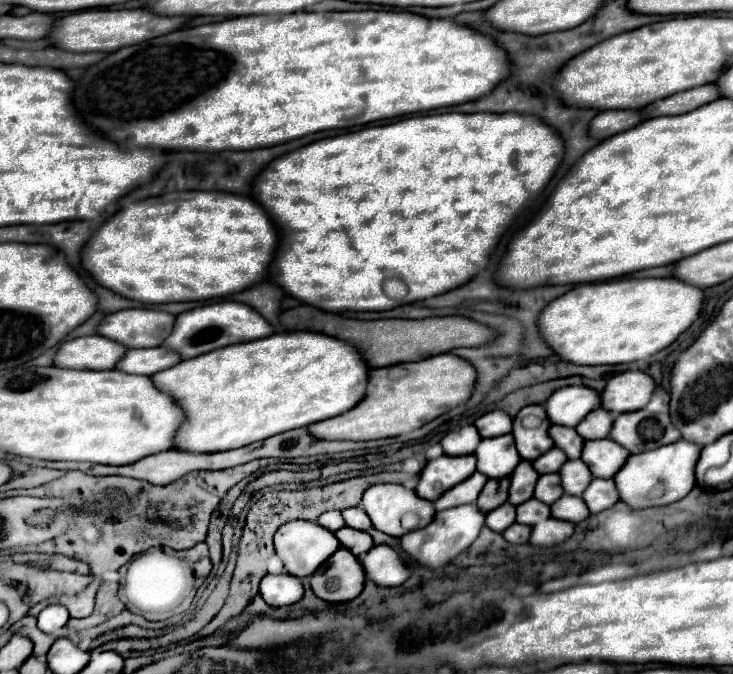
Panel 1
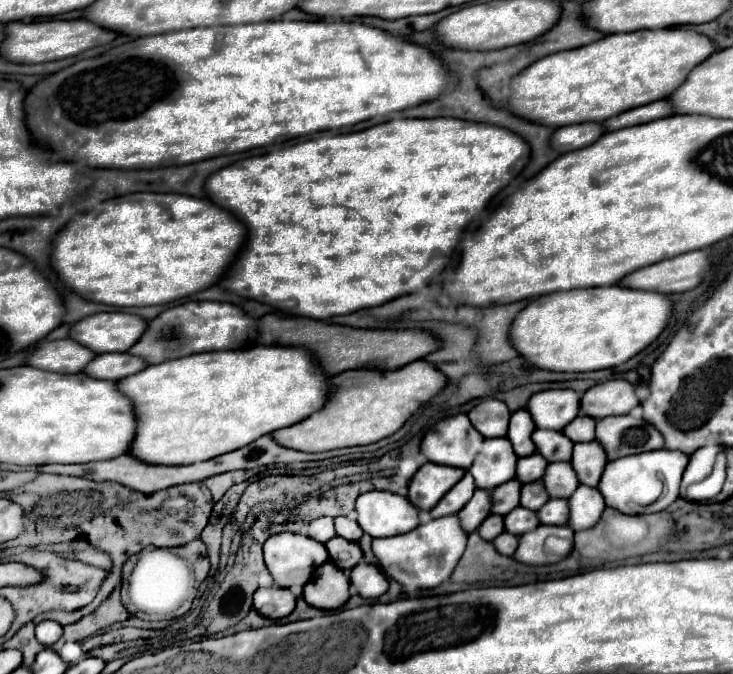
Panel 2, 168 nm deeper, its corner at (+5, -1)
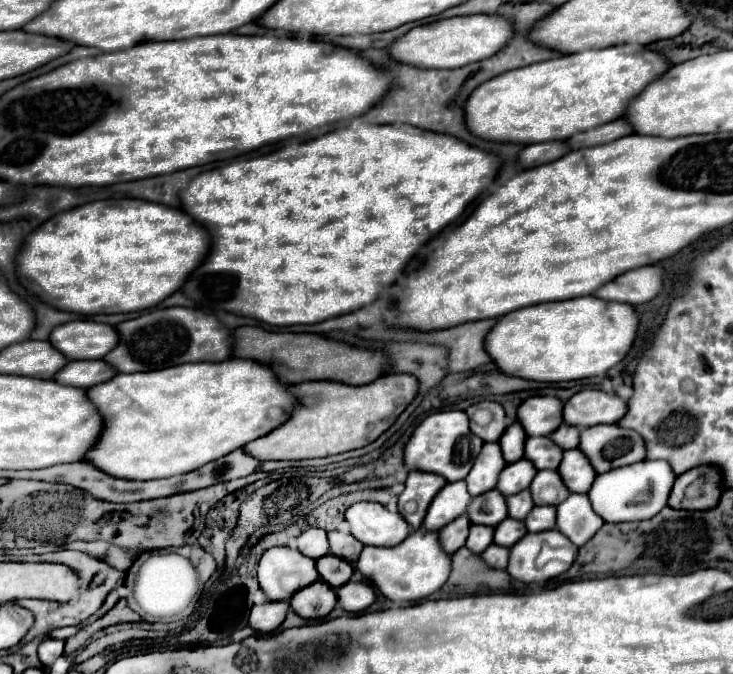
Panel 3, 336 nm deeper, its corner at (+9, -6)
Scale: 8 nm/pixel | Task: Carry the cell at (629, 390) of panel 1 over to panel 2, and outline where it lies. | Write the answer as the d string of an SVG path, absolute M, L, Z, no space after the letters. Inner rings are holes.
M610 379L598 383L590 387L580 401L582 411L594 419L630 413L636 405L640 405L640 399L636 397L634 385L626 379Z

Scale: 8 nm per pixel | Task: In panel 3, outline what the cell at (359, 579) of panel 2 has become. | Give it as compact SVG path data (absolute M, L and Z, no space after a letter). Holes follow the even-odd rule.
M348 582L338 588L336 596L338 596L338 602L342 604L342 608L346 612L354 612L354 614L366 610L374 602L374 590L370 584L364 584L364 582L358 582L358 584Z

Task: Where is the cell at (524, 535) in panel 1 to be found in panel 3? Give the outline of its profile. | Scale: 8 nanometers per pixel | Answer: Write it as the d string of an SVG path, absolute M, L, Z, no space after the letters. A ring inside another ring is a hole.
M490 544L490 546L480 554L480 558L484 558L484 562L486 562L490 568L504 570L506 564L508 564L508 550L506 550L504 546Z

